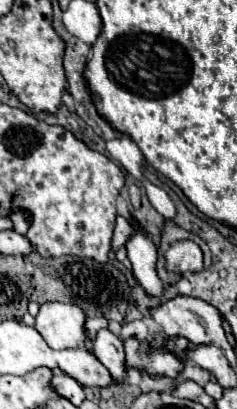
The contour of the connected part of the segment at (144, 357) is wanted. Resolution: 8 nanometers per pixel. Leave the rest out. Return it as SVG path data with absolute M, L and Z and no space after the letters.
M160 335L158 339L150 341L130 337L124 341L124 345L126 345L128 371L136 369L140 373L148 373L154 379L156 377L176 379L178 373L184 371L186 361L184 351L192 347L192 343L184 343L184 339L172 339L170 335Z

